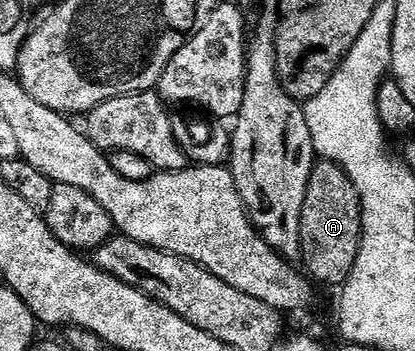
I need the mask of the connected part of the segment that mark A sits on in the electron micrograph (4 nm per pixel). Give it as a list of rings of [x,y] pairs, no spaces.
[[[327,161],[317,162],[306,185],[306,201],[302,205],[300,222],[300,253],[311,273],[328,285],[343,286],[353,269],[360,248],[360,198],[343,167]]]

